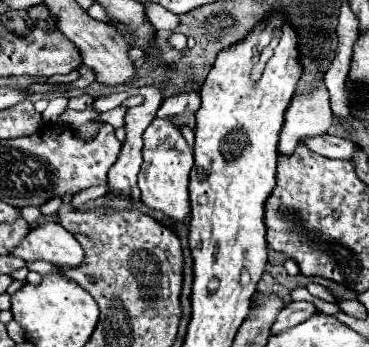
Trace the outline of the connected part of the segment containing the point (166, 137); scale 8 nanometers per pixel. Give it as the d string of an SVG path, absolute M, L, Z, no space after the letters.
M155 119L143 133L143 165L139 171L141 201L149 209L157 209L173 221L183 221L190 215L189 171L193 167L193 151L183 139L181 131L171 125L169 119Z

